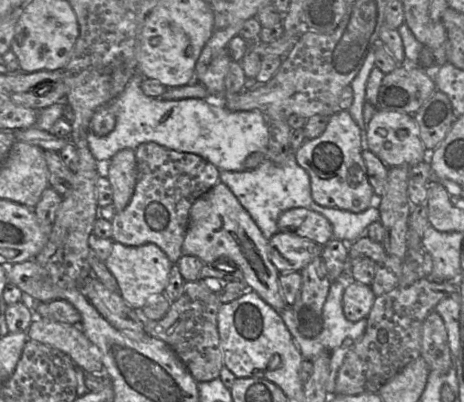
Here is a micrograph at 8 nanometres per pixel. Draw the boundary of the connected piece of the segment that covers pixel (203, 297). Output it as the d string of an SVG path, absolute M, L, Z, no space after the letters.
M198 280L185 281L180 298L171 302L169 311L162 319L144 320L146 334L170 346L197 383L219 378L224 367L217 327L220 304L216 293L204 283Z

